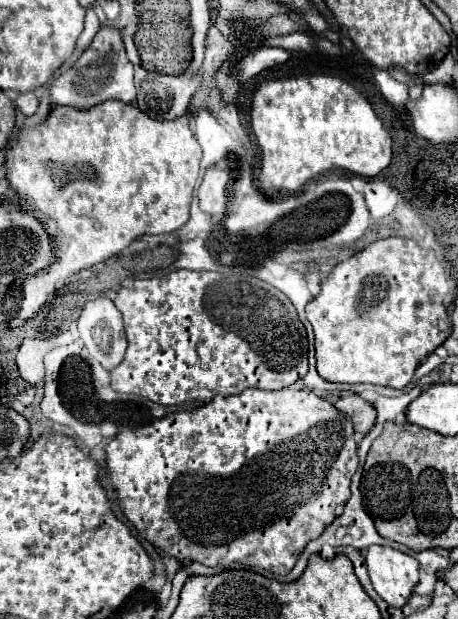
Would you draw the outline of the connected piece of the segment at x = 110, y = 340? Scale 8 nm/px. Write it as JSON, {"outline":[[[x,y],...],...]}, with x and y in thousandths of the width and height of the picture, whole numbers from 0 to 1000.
{"outline":[[[214,478],[197,488],[188,488],[183,504],[170,517],[170,533],[175,533],[175,543],[188,556],[188,562],[197,565],[197,572],[210,575],[214,585],[231,598],[249,598],[266,585],[271,569],[275,569],[275,540],[271,540],[271,527],[266,527],[266,507],[240,481]]]}

